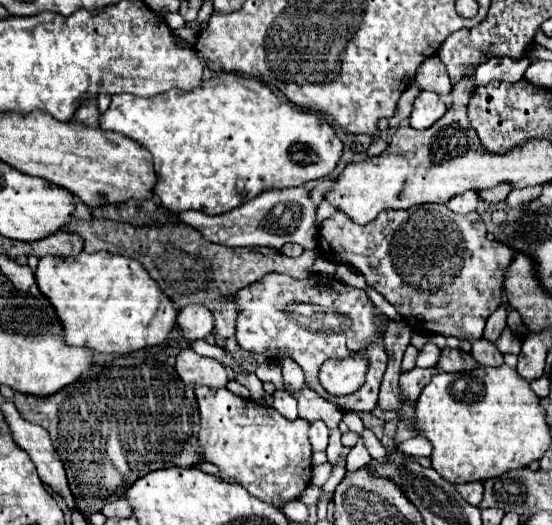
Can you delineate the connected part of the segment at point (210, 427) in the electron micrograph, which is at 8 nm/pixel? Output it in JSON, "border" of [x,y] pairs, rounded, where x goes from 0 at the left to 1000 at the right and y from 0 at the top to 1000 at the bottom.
{"border":[[[362,735],[355,739],[355,762],[362,773],[362,853],[366,869],[391,884],[409,910],[428,910],[457,945],[489,956],[496,964],[511,964],[525,952],[536,952],[551,930],[562,922],[562,899],[565,899],[565,850],[558,842],[558,815],[562,808],[547,796],[522,800],[507,785],[500,785],[493,773],[475,777],[460,762],[435,758],[420,750],[413,739],[377,739]]]}

